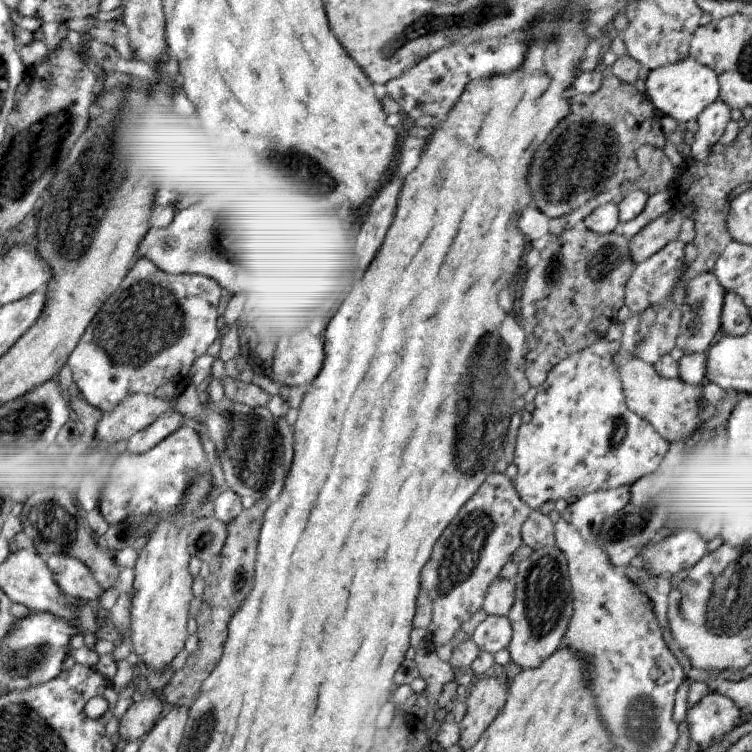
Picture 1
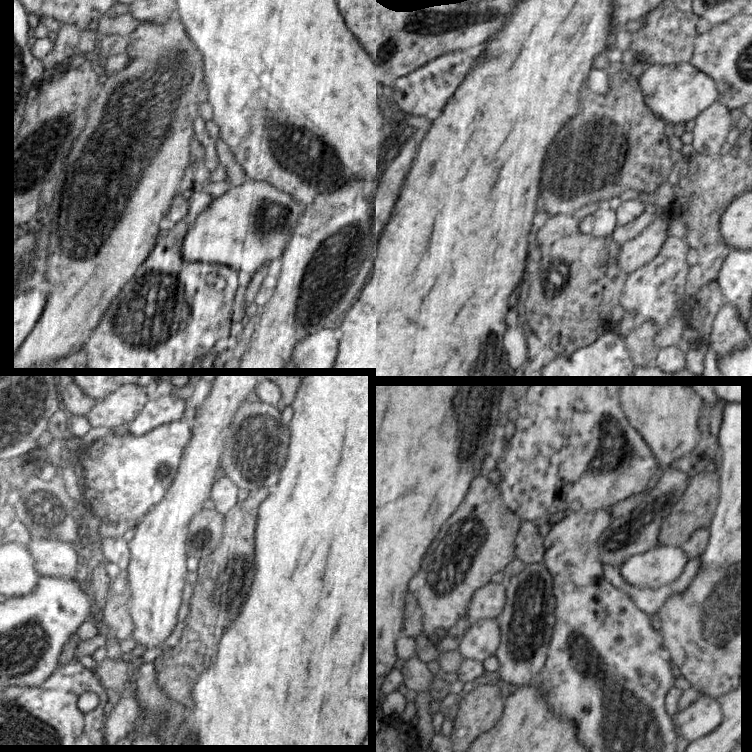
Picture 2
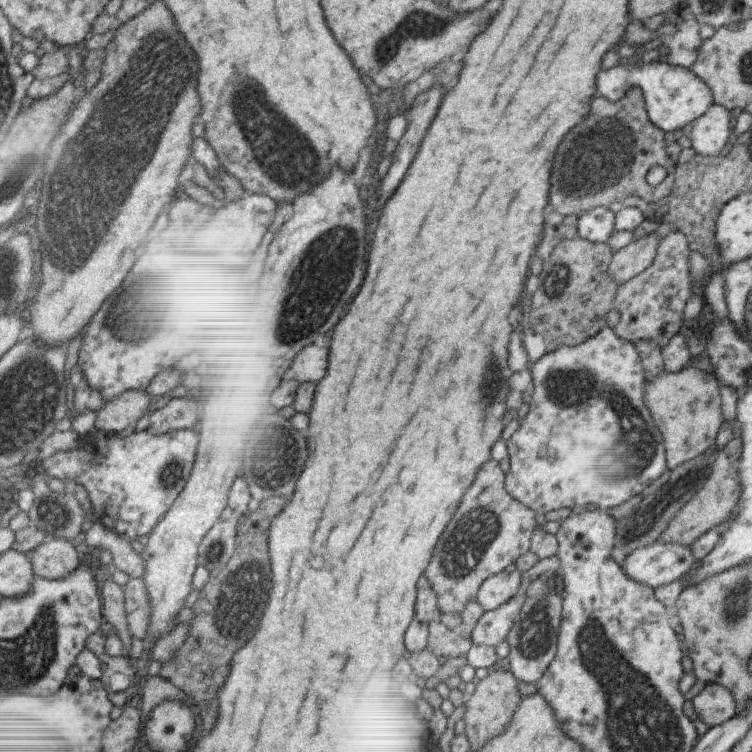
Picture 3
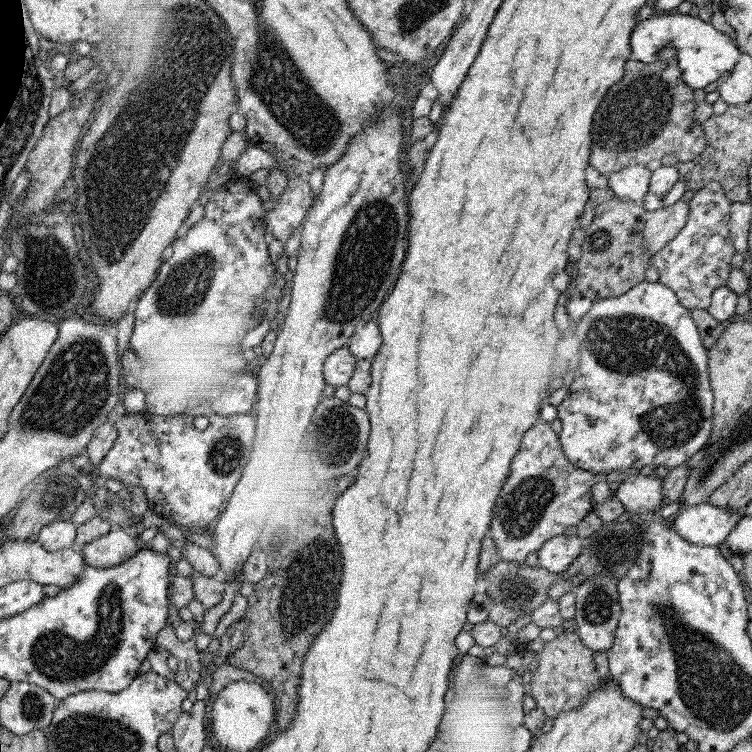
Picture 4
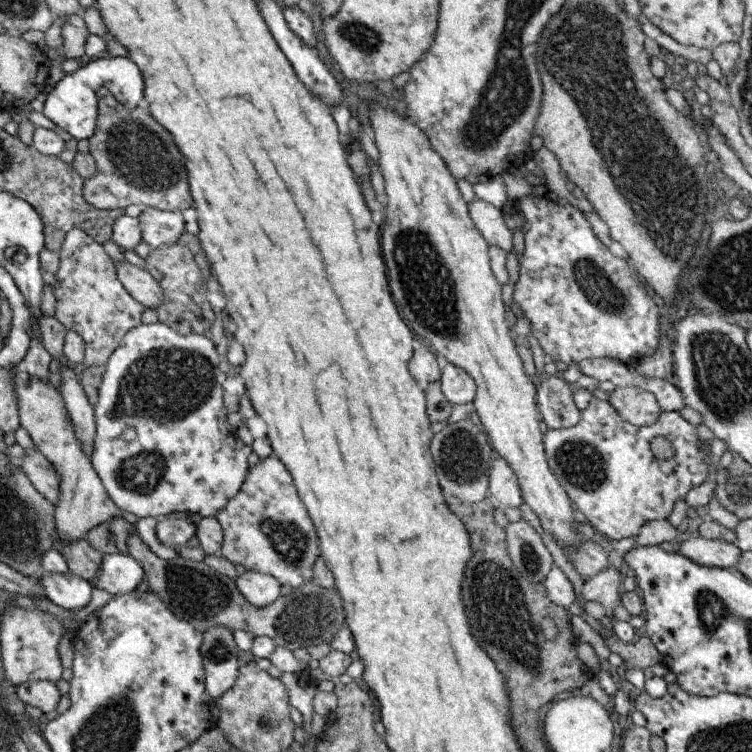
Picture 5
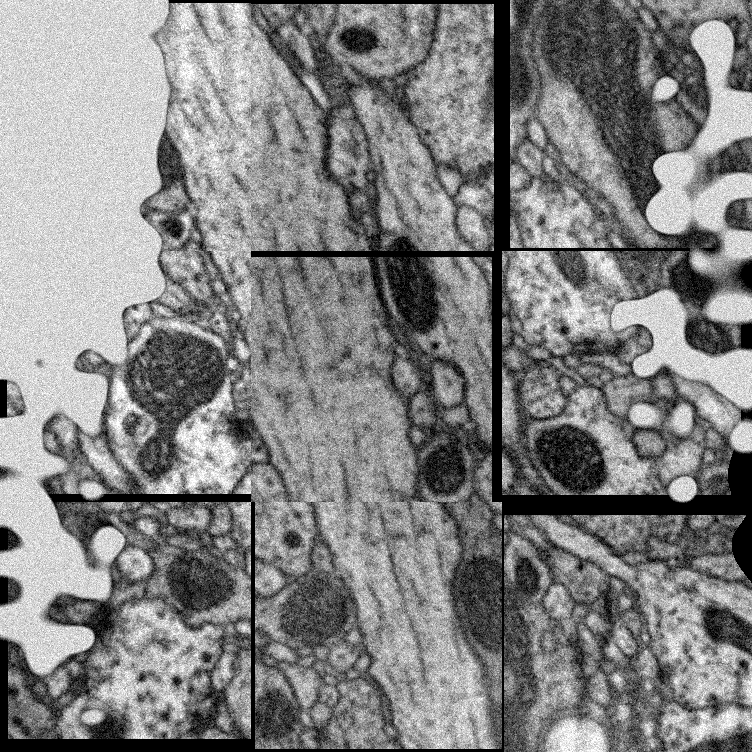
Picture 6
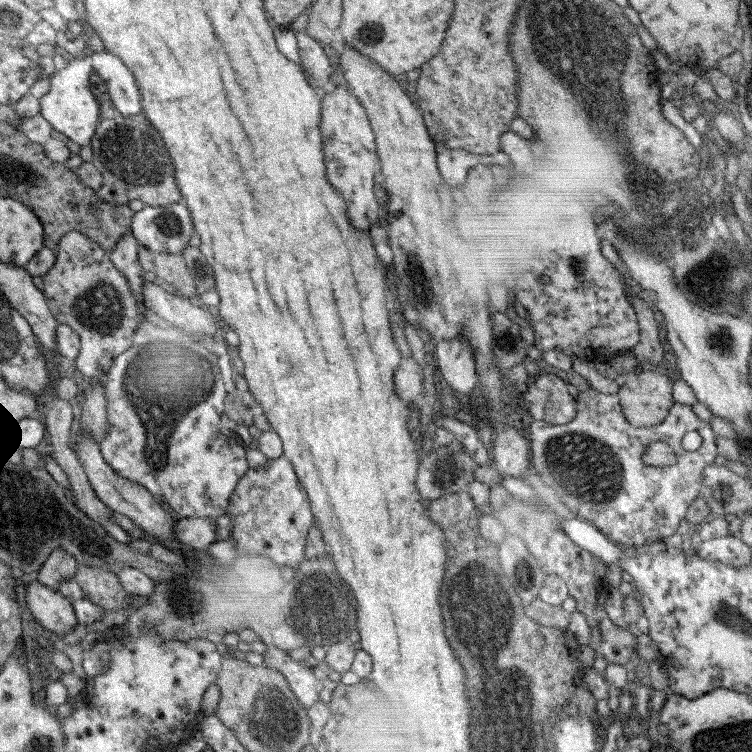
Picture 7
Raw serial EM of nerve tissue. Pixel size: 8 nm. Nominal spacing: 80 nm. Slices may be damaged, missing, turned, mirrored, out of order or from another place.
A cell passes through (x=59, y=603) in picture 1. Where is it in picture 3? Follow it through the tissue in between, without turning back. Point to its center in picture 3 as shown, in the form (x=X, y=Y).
(x=10, y=575)

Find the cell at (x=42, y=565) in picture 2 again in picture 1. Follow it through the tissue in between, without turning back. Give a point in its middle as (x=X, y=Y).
(x=70, y=574)

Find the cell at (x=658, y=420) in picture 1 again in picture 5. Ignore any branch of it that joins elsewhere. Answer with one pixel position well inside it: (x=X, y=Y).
(x=83, y=503)

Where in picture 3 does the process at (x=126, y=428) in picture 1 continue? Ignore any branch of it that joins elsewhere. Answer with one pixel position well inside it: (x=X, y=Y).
(x=116, y=415)

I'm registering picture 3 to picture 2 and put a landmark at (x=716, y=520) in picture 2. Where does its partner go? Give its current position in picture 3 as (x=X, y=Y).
(x=728, y=510)

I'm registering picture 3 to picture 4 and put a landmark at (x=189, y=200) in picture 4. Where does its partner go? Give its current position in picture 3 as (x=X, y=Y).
(x=152, y=212)

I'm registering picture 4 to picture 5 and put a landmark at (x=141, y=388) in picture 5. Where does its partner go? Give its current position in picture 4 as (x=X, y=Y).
(x=658, y=344)

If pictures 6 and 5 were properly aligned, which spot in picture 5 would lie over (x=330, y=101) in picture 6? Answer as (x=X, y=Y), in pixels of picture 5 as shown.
(x=337, y=97)

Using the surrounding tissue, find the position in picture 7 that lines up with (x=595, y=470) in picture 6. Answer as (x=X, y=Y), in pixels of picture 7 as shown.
(x=606, y=477)

